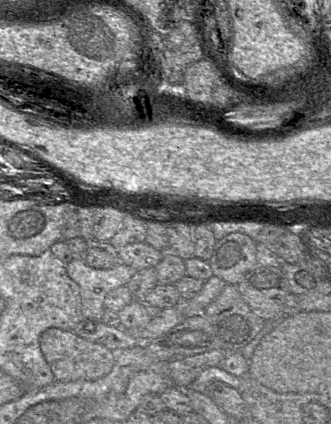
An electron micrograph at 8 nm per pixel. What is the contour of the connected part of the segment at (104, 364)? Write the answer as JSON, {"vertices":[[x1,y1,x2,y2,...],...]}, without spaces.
{"vertices":[[48,328,43,331,39,337,39,345,55,381,61,382,100,379,110,373,117,356,117,353,102,344,91,342,72,331,59,328]]}

